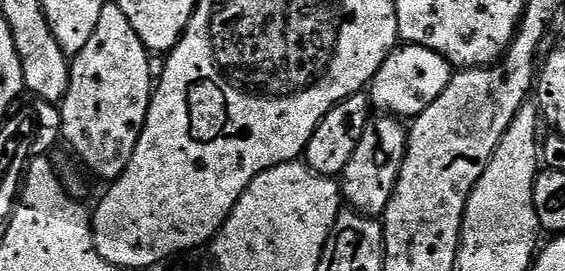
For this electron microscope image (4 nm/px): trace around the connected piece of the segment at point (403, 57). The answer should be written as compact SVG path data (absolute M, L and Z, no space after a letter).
M400 44L388 53L385 63L369 86L369 100L376 110L400 119L414 119L445 91L451 82L453 66L437 51L429 51L420 45Z

